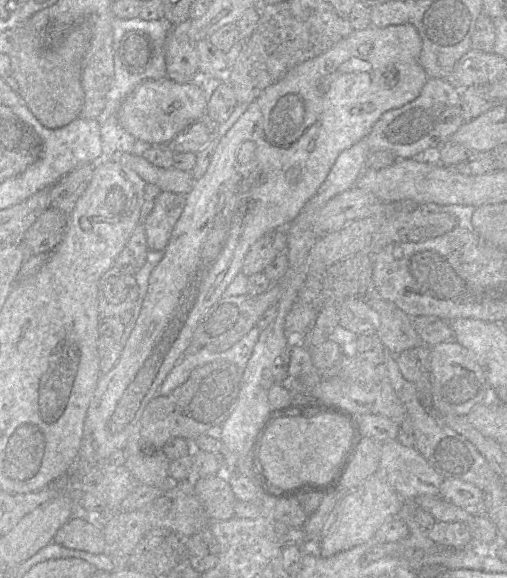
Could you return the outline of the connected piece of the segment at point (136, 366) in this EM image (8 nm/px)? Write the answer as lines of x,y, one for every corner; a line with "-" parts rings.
409,23
389,25
382,28
371,24
364,30
354,30
349,36
337,42
321,55
296,65
278,82
265,88
260,95
249,104
247,110
236,121
233,127
223,137
217,140
215,152
205,174
195,182
193,189
186,195
184,210
174,226
167,247
163,250
164,257
150,275
146,297
141,306
135,327
126,344
122,347
121,355
114,367
106,374
101,375
90,401
84,420
82,440
84,438
95,439
97,455
101,460
106,460
114,452
126,447
130,437
137,431
146,407
154,398
155,393
161,388
171,369
174,368
178,360
184,356
200,318
210,307
220,300
226,288
236,275
241,272
244,258
250,247
266,233
276,229
285,229
318,191
339,154
360,140
367,138
373,126
385,112
400,108
415,100
420,95
423,86
429,79
419,61
421,49
421,37
416,27

